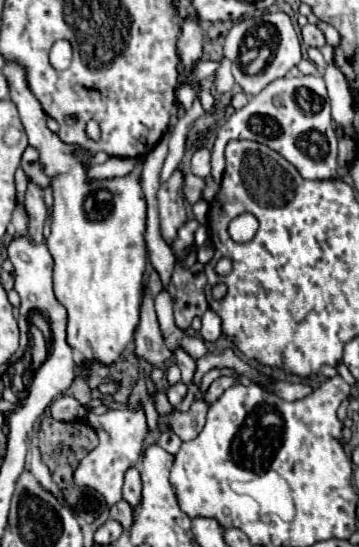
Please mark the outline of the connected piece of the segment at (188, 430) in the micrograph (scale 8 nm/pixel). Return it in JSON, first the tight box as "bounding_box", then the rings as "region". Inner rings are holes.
{"bounding_box":[161,400,207,440],"region":[[[197,400],[193,402],[191,410],[189,412],[177,412],[173,410],[171,414],[167,416],[161,416],[161,422],[163,422],[163,430],[167,426],[173,428],[173,432],[183,440],[193,440],[205,426],[205,414],[207,414],[207,404],[205,400]]]}

